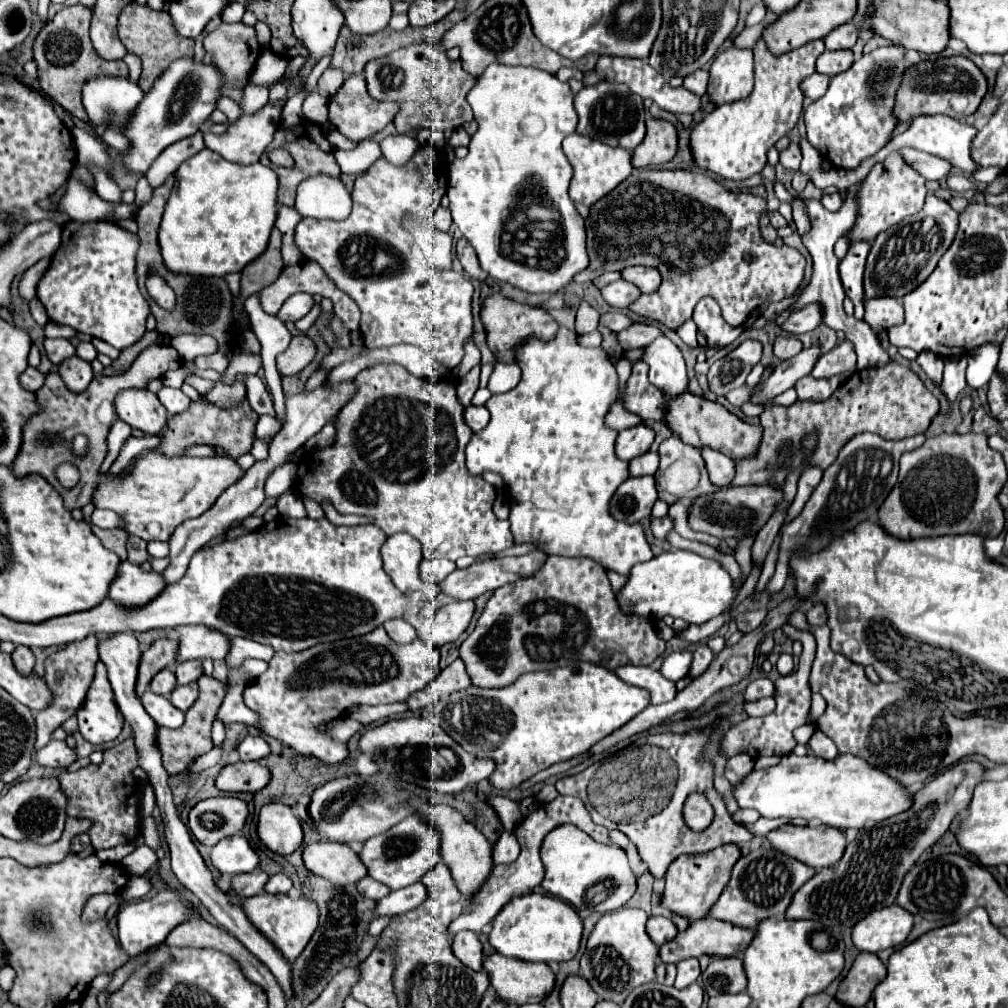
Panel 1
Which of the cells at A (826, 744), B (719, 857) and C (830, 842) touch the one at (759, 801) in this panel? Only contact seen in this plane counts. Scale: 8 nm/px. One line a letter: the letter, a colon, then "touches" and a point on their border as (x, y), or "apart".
A: touches (825, 758)
B: apart
C: touches (826, 825)

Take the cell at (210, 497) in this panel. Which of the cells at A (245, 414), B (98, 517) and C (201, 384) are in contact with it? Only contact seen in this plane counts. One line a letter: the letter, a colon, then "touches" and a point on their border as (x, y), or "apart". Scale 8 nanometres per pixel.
A: touches (168, 455)
B: touches (113, 512)
C: apart

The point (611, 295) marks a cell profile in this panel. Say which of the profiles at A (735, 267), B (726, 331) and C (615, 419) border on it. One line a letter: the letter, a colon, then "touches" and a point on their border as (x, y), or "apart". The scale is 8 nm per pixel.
A: touches (633, 302)
B: apart
C: apart

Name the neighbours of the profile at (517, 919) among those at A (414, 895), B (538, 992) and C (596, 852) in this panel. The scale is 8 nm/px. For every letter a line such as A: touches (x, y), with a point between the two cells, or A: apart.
A: apart
B: touches (520, 959)
C: touches (564, 901)

